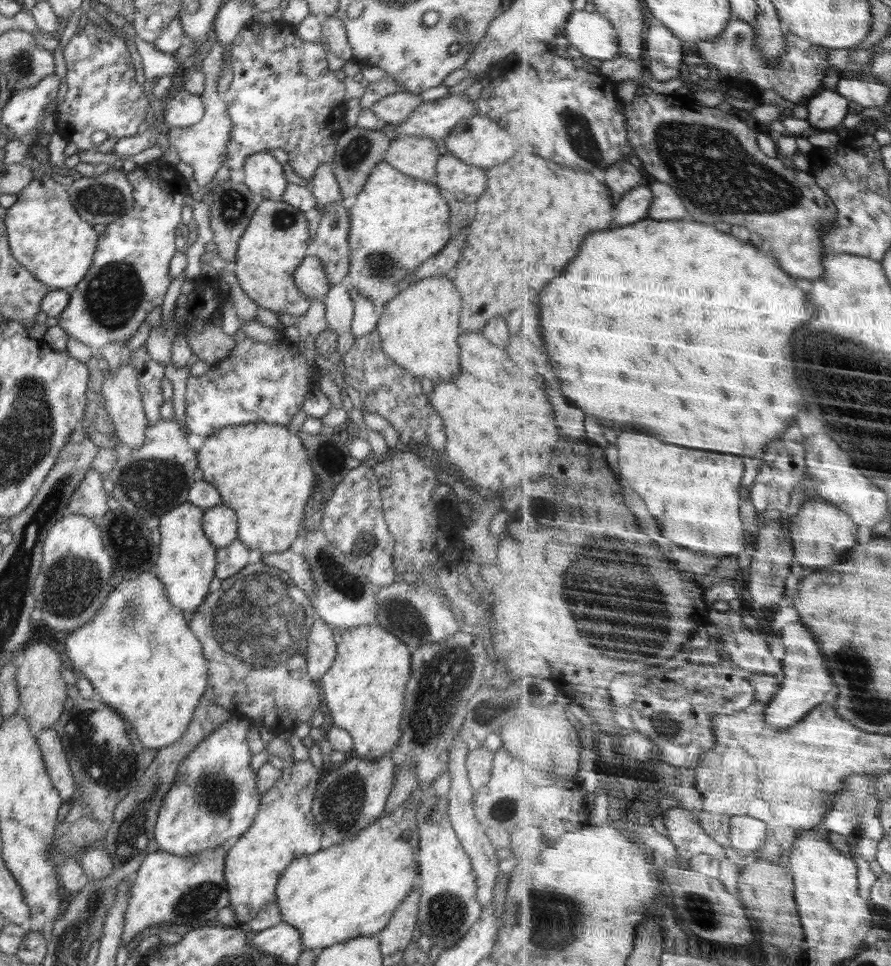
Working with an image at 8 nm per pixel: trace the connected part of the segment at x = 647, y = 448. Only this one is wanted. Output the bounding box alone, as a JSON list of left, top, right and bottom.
[616,432,746,558]

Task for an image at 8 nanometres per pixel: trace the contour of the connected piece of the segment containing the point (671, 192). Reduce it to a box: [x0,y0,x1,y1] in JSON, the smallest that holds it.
[650,182,688,220]

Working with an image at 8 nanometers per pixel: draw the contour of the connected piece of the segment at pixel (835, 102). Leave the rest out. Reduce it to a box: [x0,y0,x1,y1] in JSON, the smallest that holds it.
[808,89,852,131]

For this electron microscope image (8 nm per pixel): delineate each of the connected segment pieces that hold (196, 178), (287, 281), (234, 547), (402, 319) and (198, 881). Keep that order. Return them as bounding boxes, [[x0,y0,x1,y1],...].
[[167,34,232,189],[233,199,311,316],[216,539,254,580],[376,276,462,383],[121,843,231,946]]

